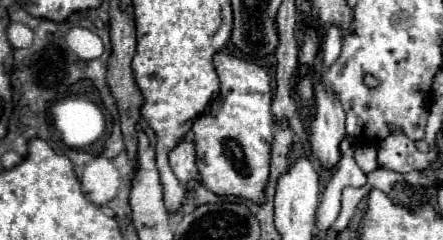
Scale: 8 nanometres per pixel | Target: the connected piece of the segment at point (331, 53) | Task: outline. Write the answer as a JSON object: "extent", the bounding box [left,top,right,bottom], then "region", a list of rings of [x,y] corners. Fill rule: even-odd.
{"extent":[321,28,343,68],"region":[[[329,28],[329,34],[325,36],[325,46],[323,46],[323,52],[321,52],[321,60],[323,60],[325,68],[331,68],[333,62],[339,58],[341,44],[343,44],[343,40],[341,40],[339,28]]]}

